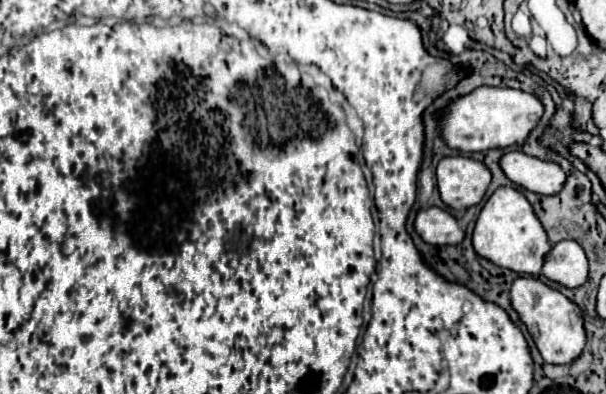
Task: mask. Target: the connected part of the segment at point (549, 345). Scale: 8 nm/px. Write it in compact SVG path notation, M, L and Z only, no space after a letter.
M519 277L511 287L511 303L519 313L521 321L527 325L531 337L537 343L541 357L553 365L573 363L587 343L587 331L583 321L583 309L567 299L561 291L547 287L535 277Z

